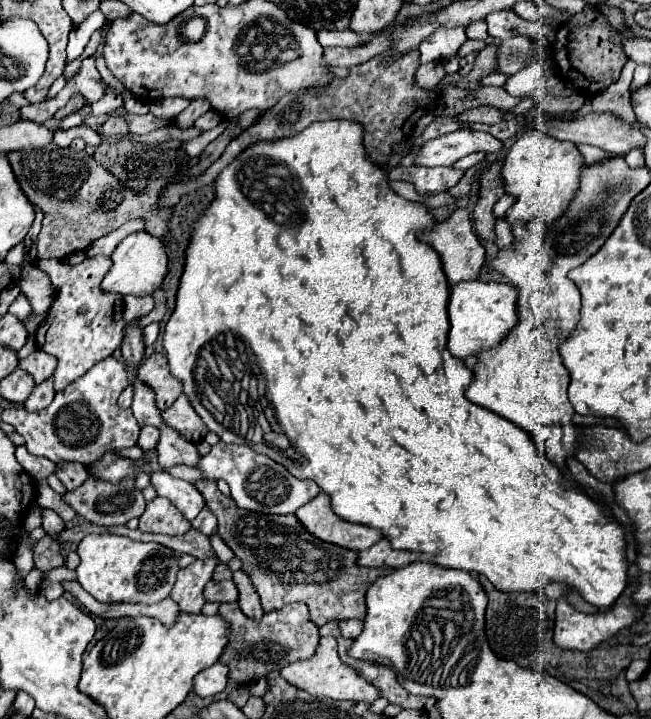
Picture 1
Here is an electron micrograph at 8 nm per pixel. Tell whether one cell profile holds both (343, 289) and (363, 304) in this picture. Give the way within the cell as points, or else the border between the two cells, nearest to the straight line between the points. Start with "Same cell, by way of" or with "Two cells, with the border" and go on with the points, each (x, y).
Same cell, by way of (363, 303)

